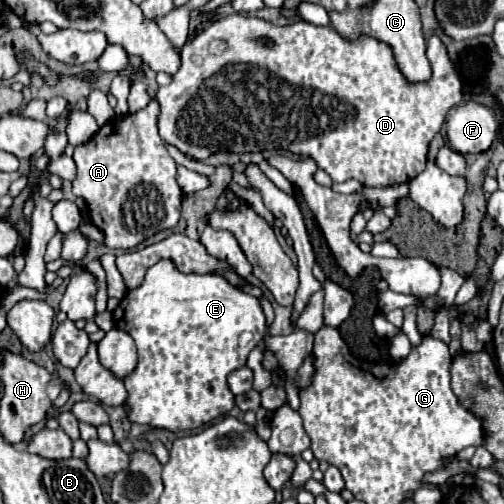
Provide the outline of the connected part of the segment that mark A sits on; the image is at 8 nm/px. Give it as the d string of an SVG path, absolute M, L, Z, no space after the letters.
M152 99L146 109L130 113L126 117L114 117L110 123L98 129L98 133L76 147L76 179L72 181L72 193L82 197L88 205L90 221L104 233L104 243L110 249L134 249L144 239L158 231L172 229L180 219L180 187L176 183L176 163L164 149L164 141L156 127L158 103Z

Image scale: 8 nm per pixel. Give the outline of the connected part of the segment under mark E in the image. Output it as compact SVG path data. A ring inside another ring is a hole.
M170 259L152 265L144 283L130 289L112 315L118 329L126 331L138 347L138 365L124 377L124 387L128 391L128 421L172 433L198 429L234 407L234 395L228 389L226 379L232 371L246 365L248 353L268 335L266 317L256 297L232 287L220 275L182 273Z

